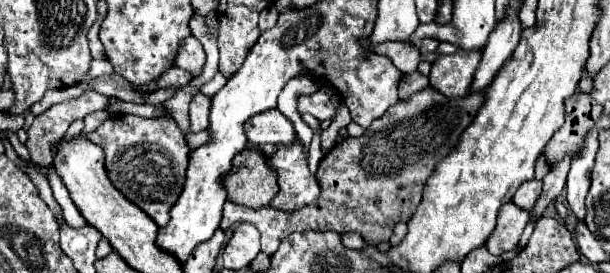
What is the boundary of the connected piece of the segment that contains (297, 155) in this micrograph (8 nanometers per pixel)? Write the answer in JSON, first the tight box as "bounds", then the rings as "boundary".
{"bounds":[267,140,319,210],"boundary":[[[297,140],[293,146],[277,146],[277,152],[267,156],[267,164],[277,172],[279,180],[279,194],[271,200],[271,206],[277,210],[299,210],[307,204],[311,204],[319,196],[319,186],[315,176],[311,176],[307,168],[307,160],[303,156],[303,146]]]}

